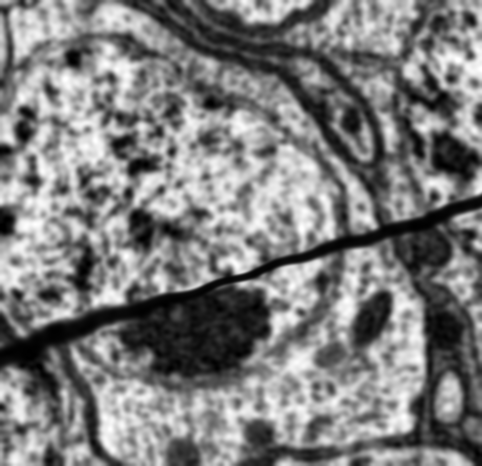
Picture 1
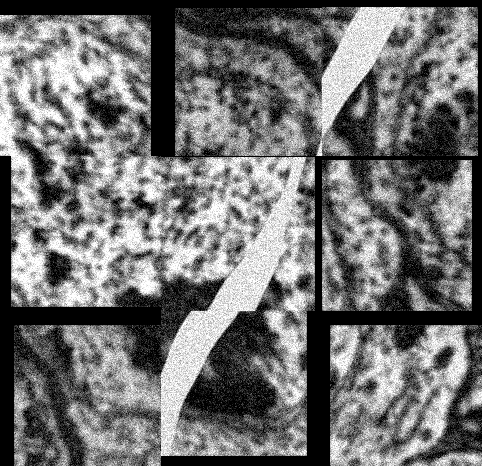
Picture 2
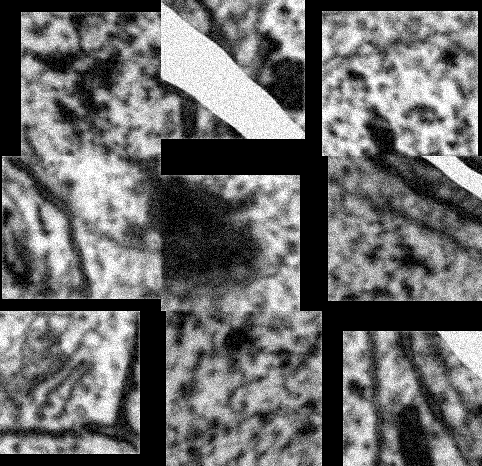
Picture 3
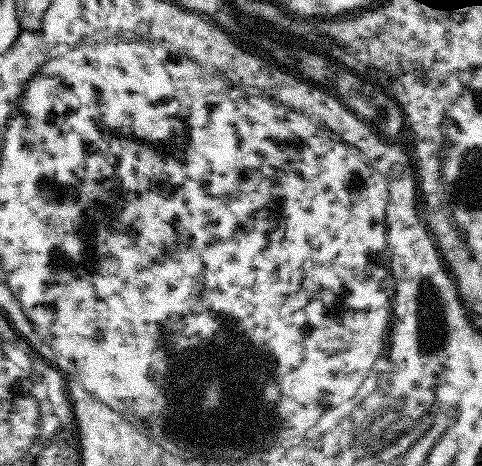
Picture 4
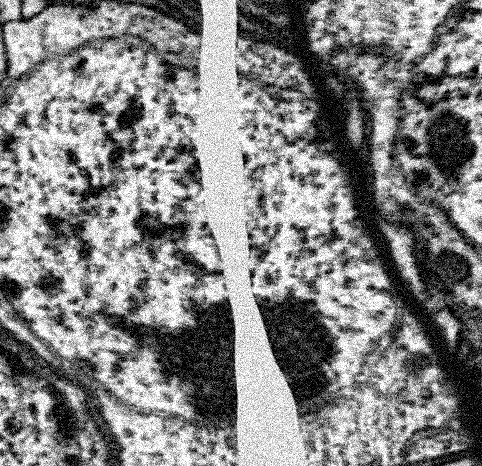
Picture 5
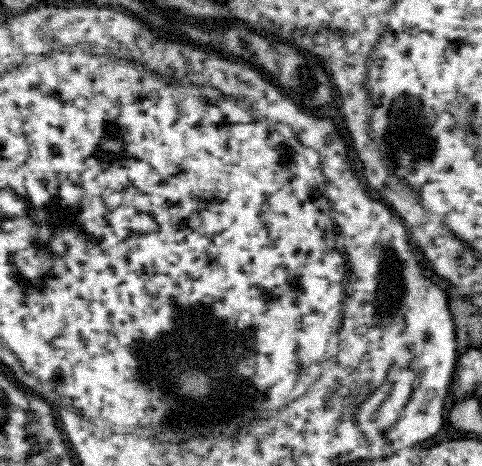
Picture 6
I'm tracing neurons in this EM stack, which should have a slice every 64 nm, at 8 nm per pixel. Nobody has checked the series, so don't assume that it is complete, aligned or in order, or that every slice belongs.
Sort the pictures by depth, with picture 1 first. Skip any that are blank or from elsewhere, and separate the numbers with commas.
1, 5, 2, 6, 4, 3

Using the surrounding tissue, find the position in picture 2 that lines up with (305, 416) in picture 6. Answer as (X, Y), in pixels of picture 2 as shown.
(335, 448)

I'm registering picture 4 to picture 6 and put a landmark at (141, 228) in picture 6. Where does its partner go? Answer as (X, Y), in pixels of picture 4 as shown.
(195, 230)

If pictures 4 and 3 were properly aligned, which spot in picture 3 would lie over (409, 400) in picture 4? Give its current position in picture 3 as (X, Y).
(57, 348)

